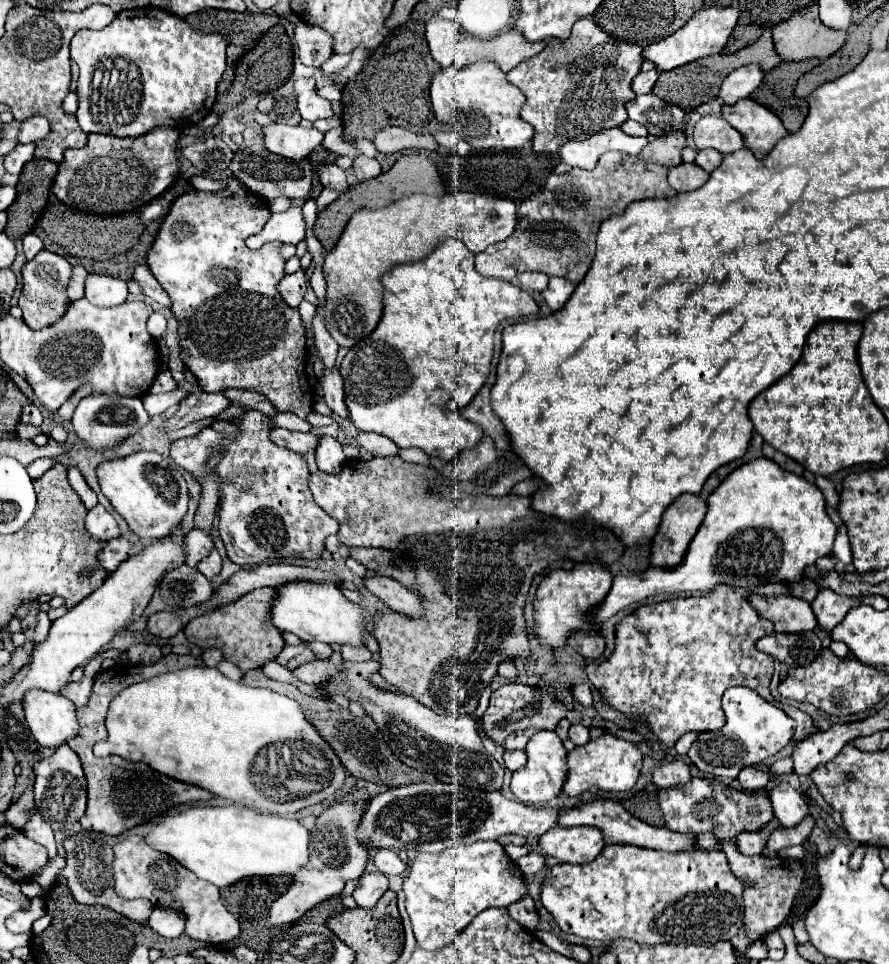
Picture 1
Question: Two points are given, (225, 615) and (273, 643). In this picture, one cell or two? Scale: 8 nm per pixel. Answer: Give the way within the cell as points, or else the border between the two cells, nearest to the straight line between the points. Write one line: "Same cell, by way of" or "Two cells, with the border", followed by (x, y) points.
Same cell, by way of (273, 641)

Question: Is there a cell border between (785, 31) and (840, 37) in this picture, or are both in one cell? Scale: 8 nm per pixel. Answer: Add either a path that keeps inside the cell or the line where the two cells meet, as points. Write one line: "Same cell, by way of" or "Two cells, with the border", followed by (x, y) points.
Same cell, by way of (813, 43)

